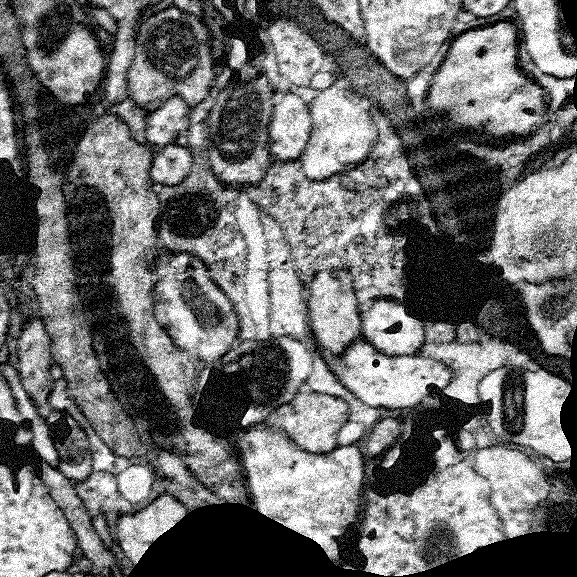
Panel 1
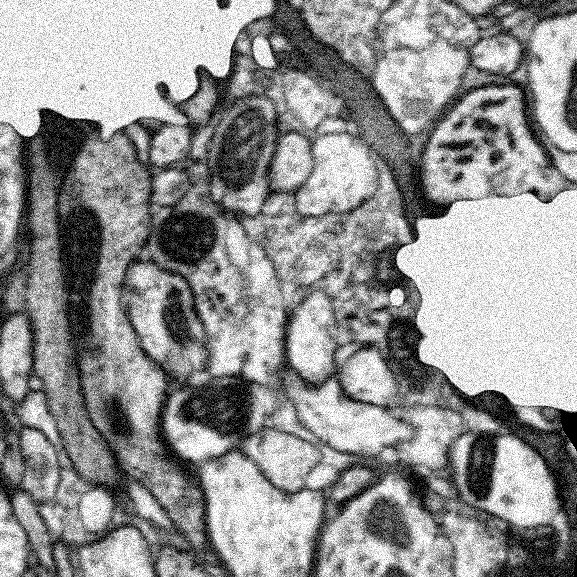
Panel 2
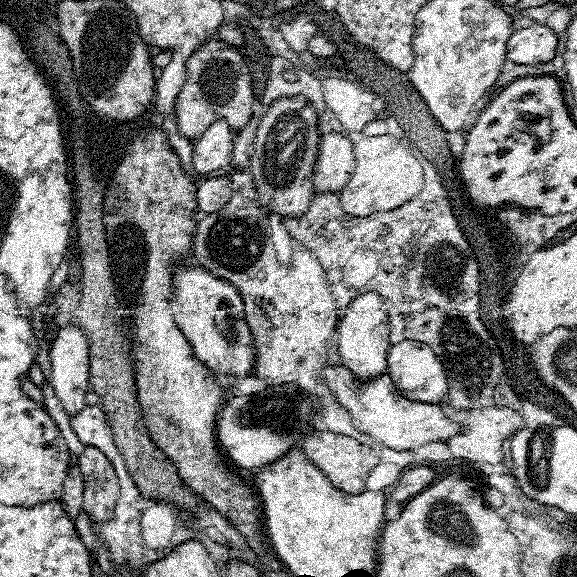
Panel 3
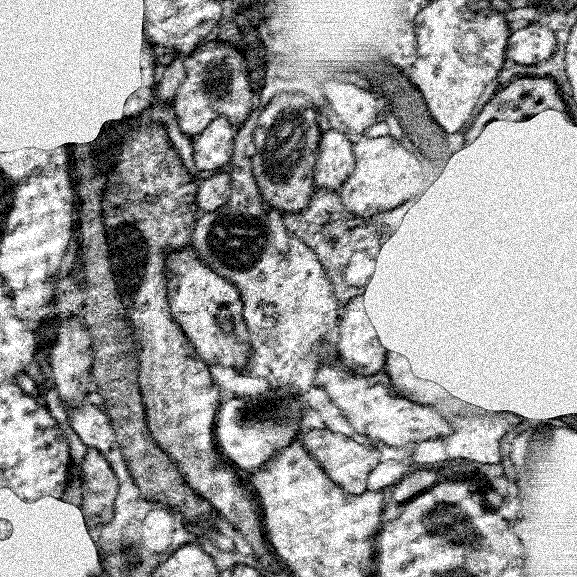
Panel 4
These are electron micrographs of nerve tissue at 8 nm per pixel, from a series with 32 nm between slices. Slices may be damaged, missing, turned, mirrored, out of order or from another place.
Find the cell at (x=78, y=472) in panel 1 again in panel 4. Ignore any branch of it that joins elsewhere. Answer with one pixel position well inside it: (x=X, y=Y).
(x=100, y=483)

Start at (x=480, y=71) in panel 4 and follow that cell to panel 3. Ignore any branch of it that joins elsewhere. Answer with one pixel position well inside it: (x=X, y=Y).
(x=459, y=40)

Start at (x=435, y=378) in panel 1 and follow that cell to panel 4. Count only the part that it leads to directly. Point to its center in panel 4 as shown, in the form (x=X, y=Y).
(x=373, y=407)

